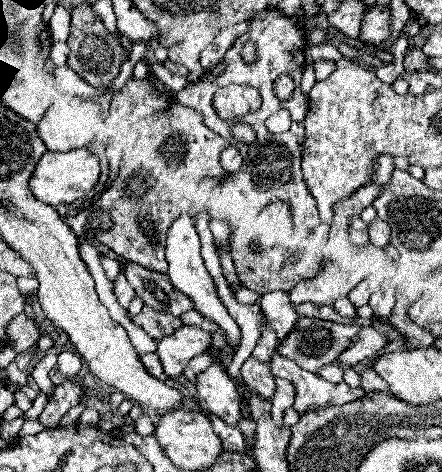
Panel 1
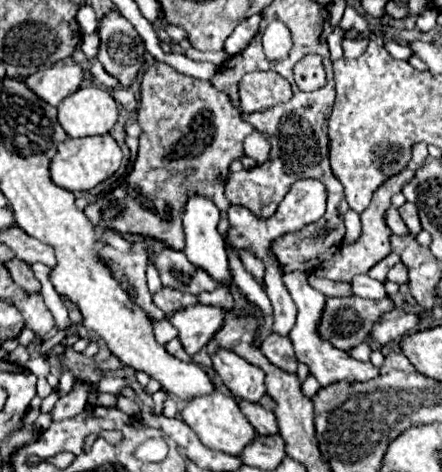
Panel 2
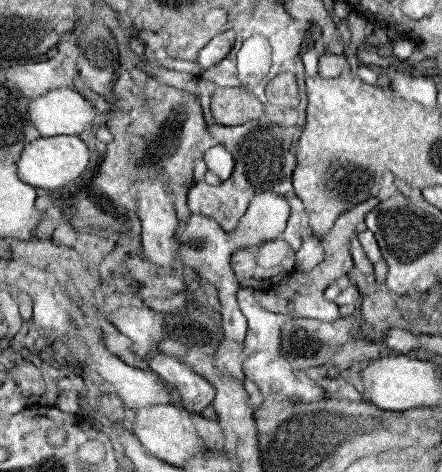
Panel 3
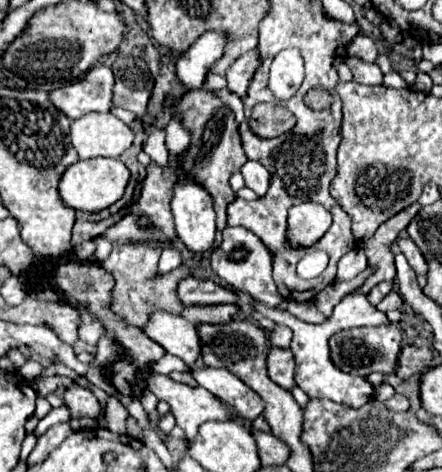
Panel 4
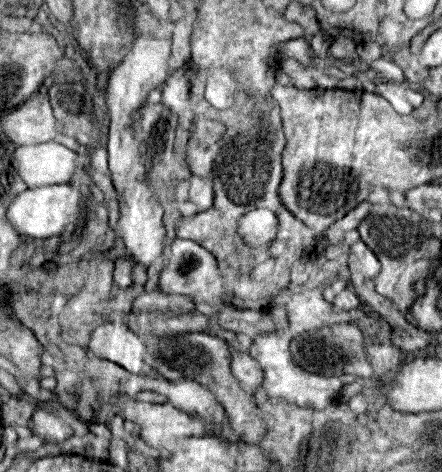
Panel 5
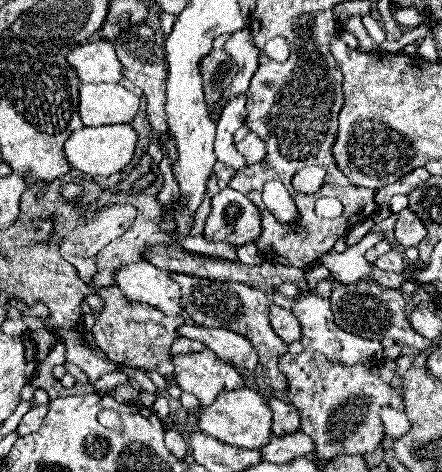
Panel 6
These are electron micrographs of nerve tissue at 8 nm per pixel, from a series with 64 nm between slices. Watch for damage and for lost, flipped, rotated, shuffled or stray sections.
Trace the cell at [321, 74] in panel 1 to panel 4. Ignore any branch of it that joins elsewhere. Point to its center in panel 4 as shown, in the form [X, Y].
[367, 74]

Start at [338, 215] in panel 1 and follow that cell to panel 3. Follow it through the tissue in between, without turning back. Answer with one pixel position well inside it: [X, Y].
[338, 260]

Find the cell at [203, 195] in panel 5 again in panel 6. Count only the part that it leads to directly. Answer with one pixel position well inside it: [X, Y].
[252, 147]

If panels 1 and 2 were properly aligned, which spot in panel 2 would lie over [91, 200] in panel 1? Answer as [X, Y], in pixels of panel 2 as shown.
[108, 184]

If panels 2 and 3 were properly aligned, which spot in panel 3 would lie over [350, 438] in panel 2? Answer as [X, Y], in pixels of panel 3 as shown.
[289, 459]

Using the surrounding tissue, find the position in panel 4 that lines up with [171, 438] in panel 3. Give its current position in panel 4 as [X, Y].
[222, 453]

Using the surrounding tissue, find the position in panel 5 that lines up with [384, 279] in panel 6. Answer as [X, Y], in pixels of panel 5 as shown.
[342, 315]

